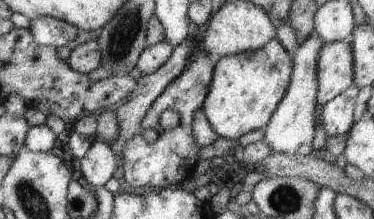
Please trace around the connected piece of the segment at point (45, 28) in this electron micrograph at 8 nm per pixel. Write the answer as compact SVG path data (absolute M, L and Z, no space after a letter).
M38 17L29 19L29 30L34 41L41 46L64 47L70 46L71 41L81 33L74 25L53 17Z

